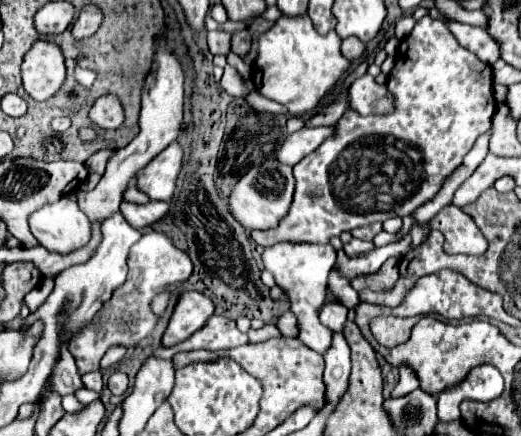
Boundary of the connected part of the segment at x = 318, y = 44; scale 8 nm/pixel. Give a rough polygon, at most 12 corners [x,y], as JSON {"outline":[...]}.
{"outline":[[281,16],[253,82],[297,116],[347,72],[337,32]]}

